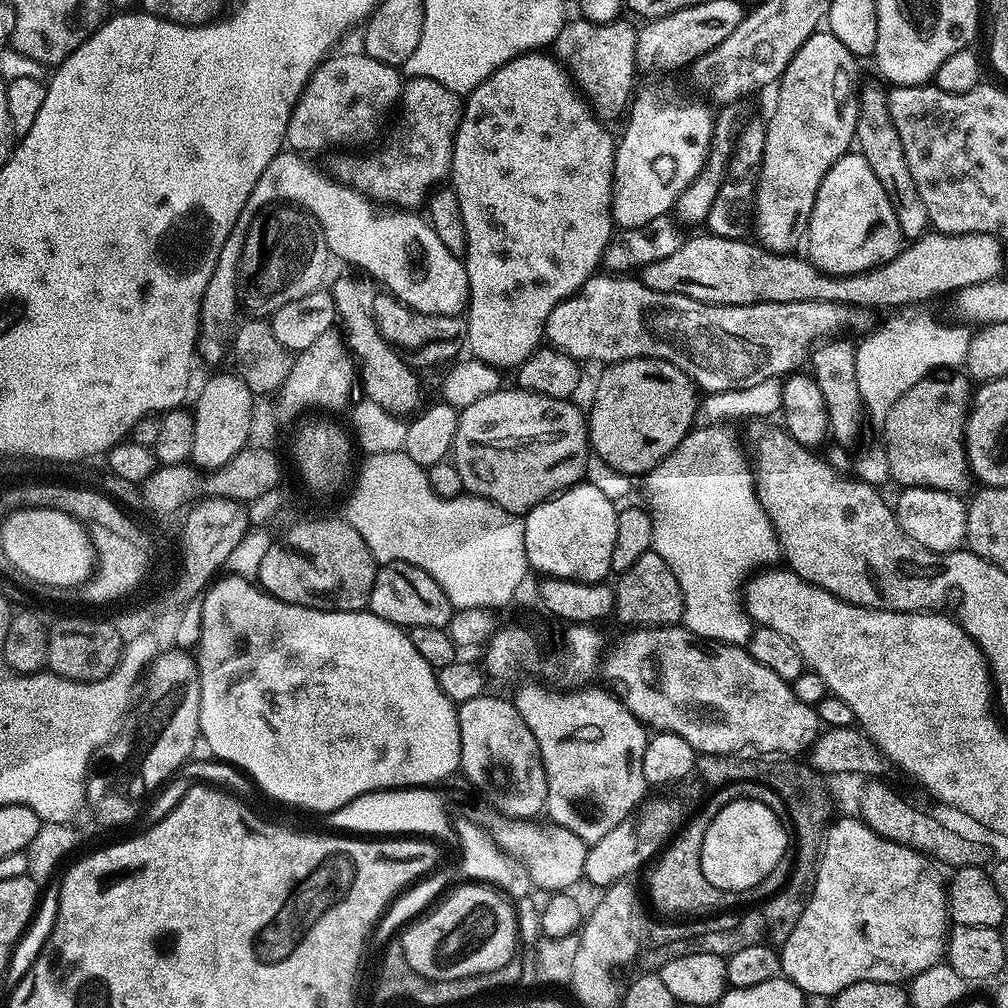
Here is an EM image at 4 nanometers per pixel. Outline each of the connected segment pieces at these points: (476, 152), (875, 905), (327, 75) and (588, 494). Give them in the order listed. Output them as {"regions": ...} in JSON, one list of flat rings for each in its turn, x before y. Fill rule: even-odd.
{"regions":[[[539,51,530,52,506,62,486,82,479,84,473,92,467,93,462,104,460,125,456,131,456,141,452,151,450,187,456,192,460,203,462,222,468,231,468,302,466,308,466,332,468,328,468,348,475,359,497,370,515,370,527,356,541,347,545,339,544,324,550,318,554,306,567,300,592,277,601,267,604,251,614,239,612,218,612,171,616,161,614,136,607,132,605,125,597,120,592,109,574,87,569,75,551,55,540,56]],[[849,814,844,816,841,820,833,819,828,825,828,831,824,833,824,846,820,849,820,862,816,866,816,881,812,887,812,896,808,900,807,906,802,910,802,918,798,918,798,926,794,926,794,930,790,930,790,938,786,938,782,947,779,949,780,954,780,970,787,979,793,980,798,987,805,992,809,997,812,996,828,996,834,998,842,990,846,990,846,986,854,986,854,982,866,982,873,980,874,982,890,982,891,984,900,984,901,982,911,981,912,977,918,975,922,970,926,970,930,966,941,963,942,957,946,952,946,941,950,931,950,917,948,914,948,890,946,887,946,880,940,877,941,869,937,867,933,861,924,856,920,852,915,852,913,848,902,846,898,842,890,842,886,838,879,836,874,830,870,830,870,826,866,826,864,821,857,818,855,815]],[[359,51,356,52,350,53,349,56,329,55,312,71,308,84,305,85,299,100,288,115,286,144,291,151,297,154,309,154,308,152,320,152,323,148,344,150,347,149,344,148,347,144,364,144,379,130,384,115,391,108,393,111,394,105,400,98,401,73,391,64,383,64]],[[587,482,535,504,523,517,526,558,529,569,536,568,548,578,576,580,579,584,599,584,609,579,614,554,614,534,618,532,617,505,602,490]]]}

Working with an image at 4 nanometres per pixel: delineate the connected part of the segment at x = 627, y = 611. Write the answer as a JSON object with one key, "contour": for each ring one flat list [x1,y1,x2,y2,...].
{"contour":[[648,551,630,566,630,570,619,573,615,581,616,606,615,619,620,619,624,626,676,626,684,619,684,599,682,586,674,578,674,570,662,562,659,554]]}

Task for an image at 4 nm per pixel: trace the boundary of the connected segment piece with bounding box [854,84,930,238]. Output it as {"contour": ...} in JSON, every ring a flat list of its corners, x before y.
{"contour":[[868,84,858,92,858,111,854,116,856,122,855,147,860,155,870,162,870,170,874,170,878,182,882,182,882,190,890,198,894,206,894,214,898,218,900,235,904,238,915,238,929,231,928,208,918,194,918,186,914,186,914,178,910,178,910,166,906,166,906,154,902,150,902,138,898,138,898,130,894,130,894,122,888,109,888,92,876,84]]}

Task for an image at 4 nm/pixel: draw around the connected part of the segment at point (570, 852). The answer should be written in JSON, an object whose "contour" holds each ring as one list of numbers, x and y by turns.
{"contour":[[500,816,486,824,486,831,500,851,523,869,533,889,545,888,545,893,555,894,571,889,571,884,582,880,590,859,590,848,578,834,551,822,543,823]]}

